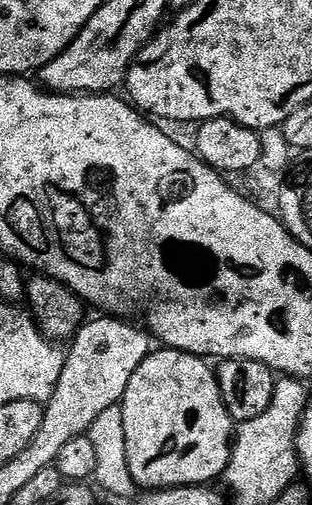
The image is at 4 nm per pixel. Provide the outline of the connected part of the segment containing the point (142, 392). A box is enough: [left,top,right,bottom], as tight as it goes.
[119,347,235,489]

